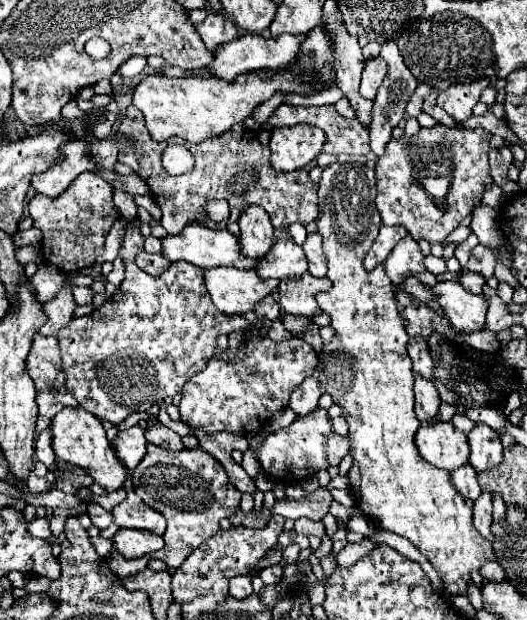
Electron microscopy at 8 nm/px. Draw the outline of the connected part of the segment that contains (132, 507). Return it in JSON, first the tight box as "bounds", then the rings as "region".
{"bounds":[112,467,166,534],"region":[[[124,467],[126,470],[126,498],[112,508],[112,516],[114,516],[114,524],[118,524],[120,528],[136,528],[136,530],[148,530],[154,534],[164,534],[166,530],[166,520],[160,512],[152,510],[150,506],[146,506],[134,492],[132,486],[132,471]]]}

